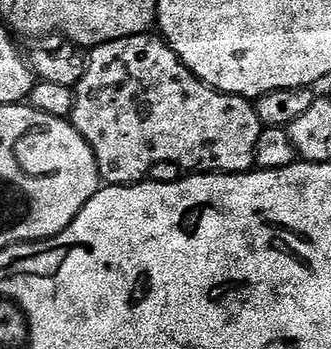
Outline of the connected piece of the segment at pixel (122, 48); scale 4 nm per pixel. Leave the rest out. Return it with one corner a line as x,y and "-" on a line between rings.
154,33
120,37
116,41
101,43
99,47
95,47
89,52
84,77
74,87
72,122
75,129
86,138
88,145
93,149
94,156
98,162
98,173
101,182
106,185
129,185
143,182
149,176
146,174
153,167
160,166
161,163
175,163
176,166
183,167
183,172
186,173
225,173
228,175
245,173
254,167
256,141
260,141
260,133
263,128
260,117
256,113
254,103
251,100
239,95
226,95
223,91
217,91
216,88
210,87
204,81
197,79
180,61
180,57
172,50
170,44

